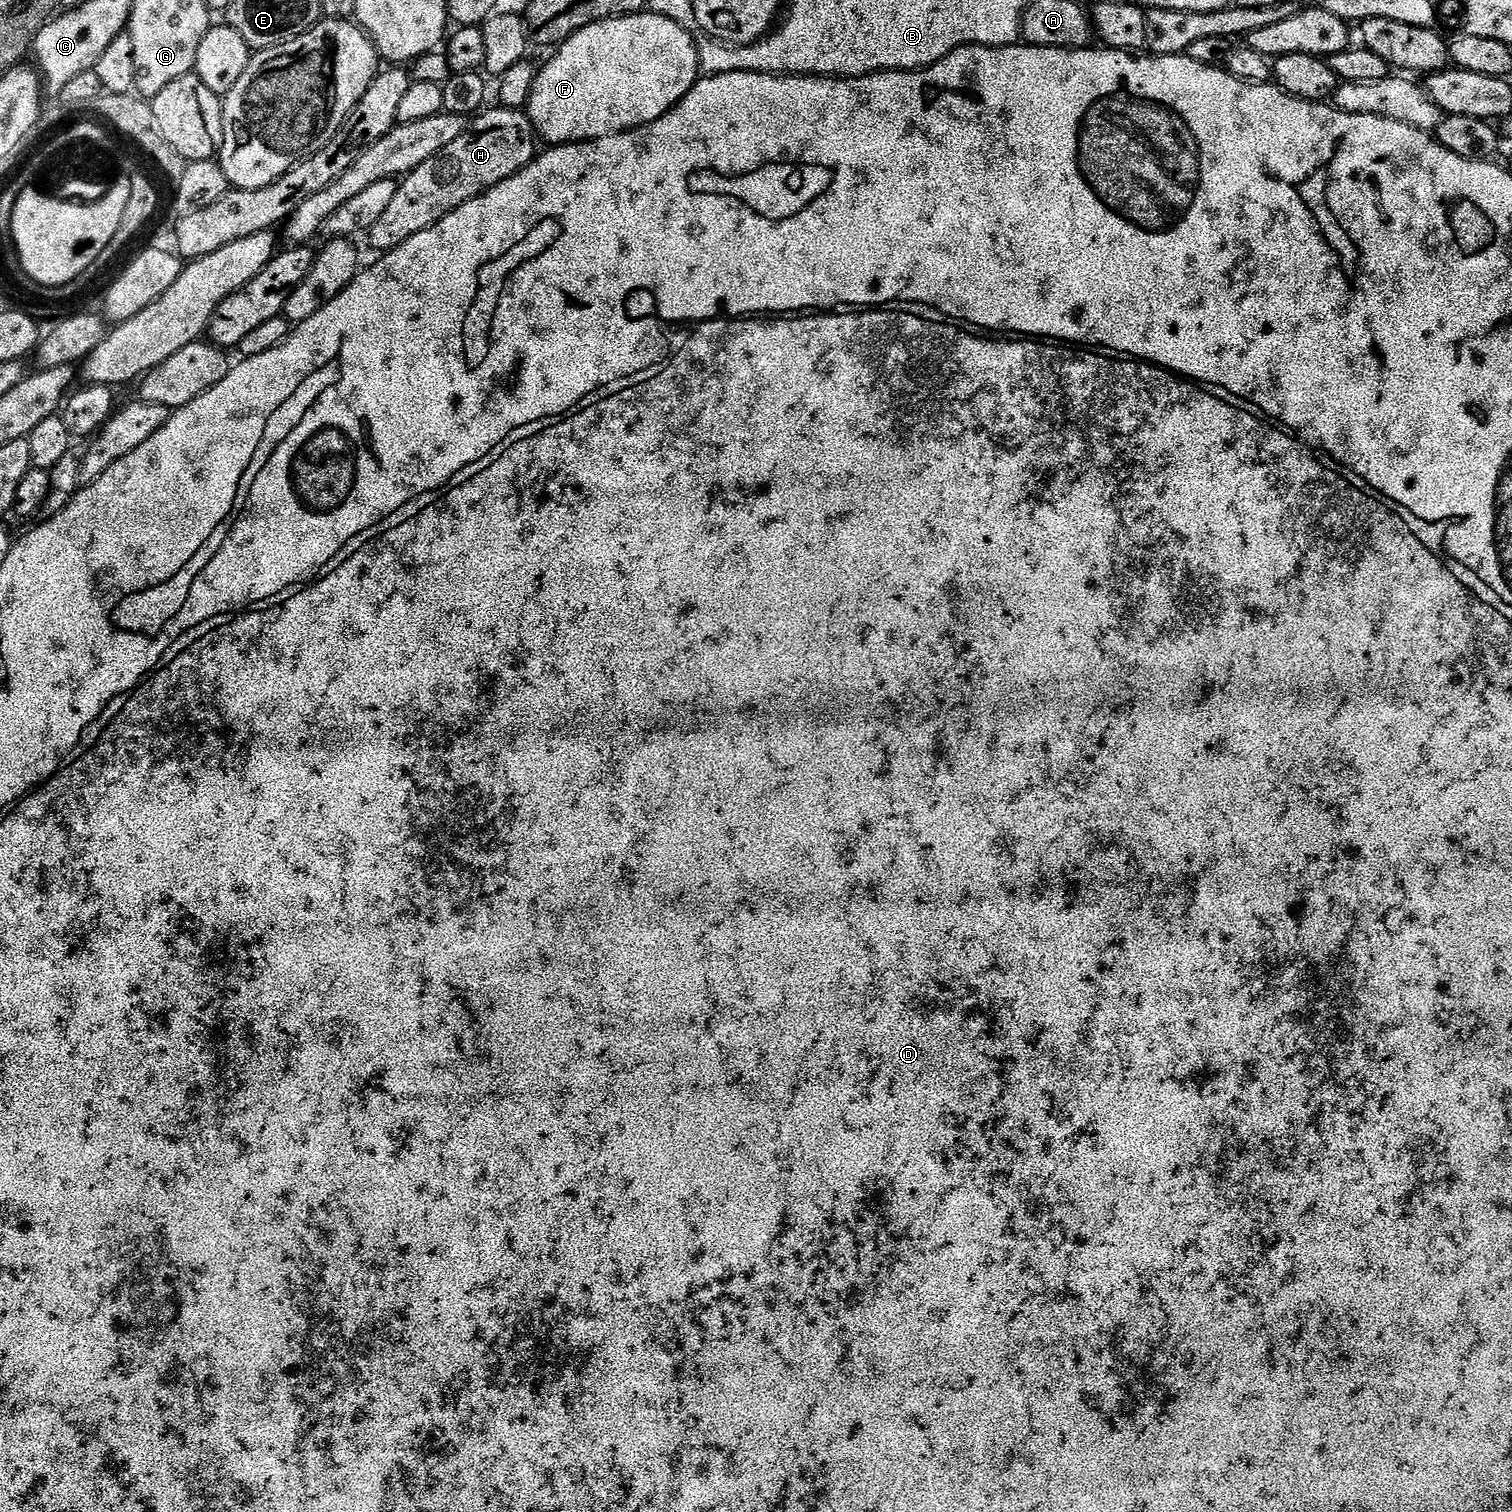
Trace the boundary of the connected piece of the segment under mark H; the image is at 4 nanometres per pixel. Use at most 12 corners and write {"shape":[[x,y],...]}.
{"shape":[[493,106],[403,177],[366,239],[383,254],[538,155],[528,113]]}

